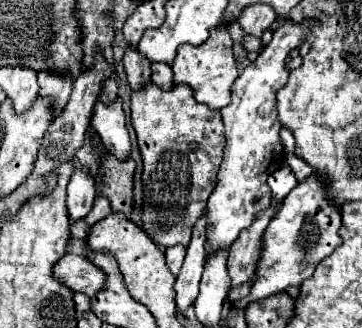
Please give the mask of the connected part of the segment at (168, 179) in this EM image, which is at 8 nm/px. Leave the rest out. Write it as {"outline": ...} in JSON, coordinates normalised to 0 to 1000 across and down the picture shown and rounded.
{"outline":[[[425,256],[392,268],[387,280],[365,280],[365,384],[376,396],[398,524],[392,524],[392,701],[420,726],[431,750],[448,762],[475,750],[519,750],[536,683],[558,665],[569,640],[569,610],[580,604],[597,567],[597,530],[613,488],[619,451],[619,378],[608,360],[608,335],[586,335],[536,305],[530,268],[492,256],[464,280],[448,280]]]}

